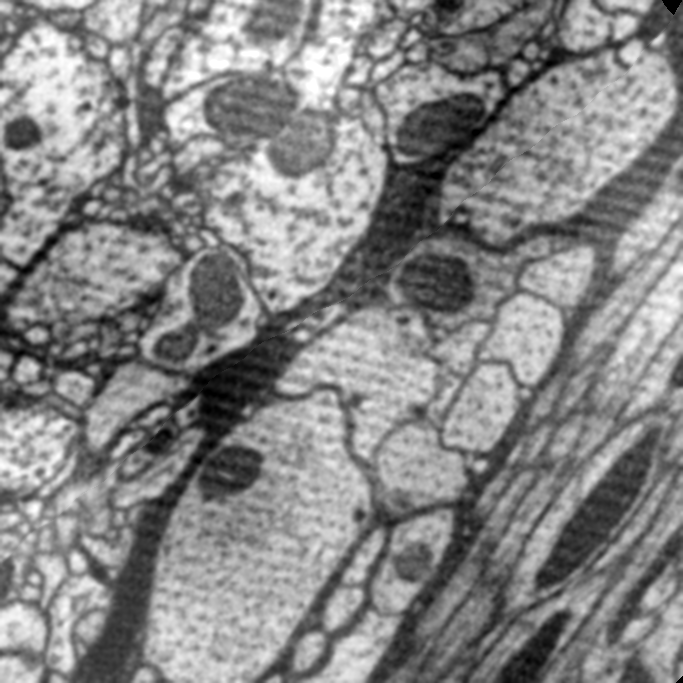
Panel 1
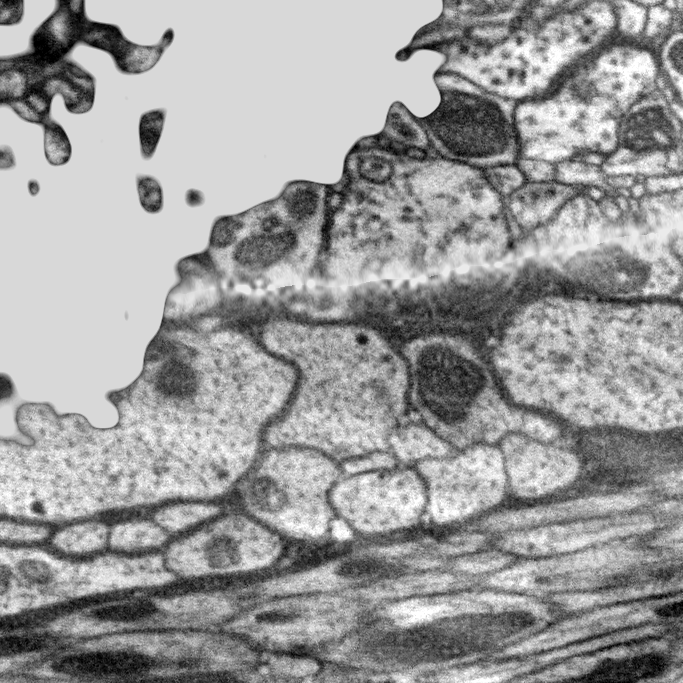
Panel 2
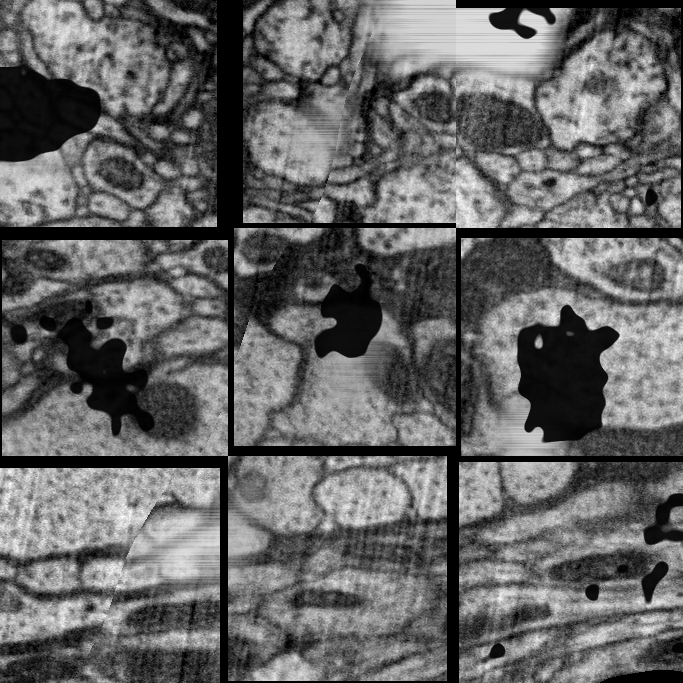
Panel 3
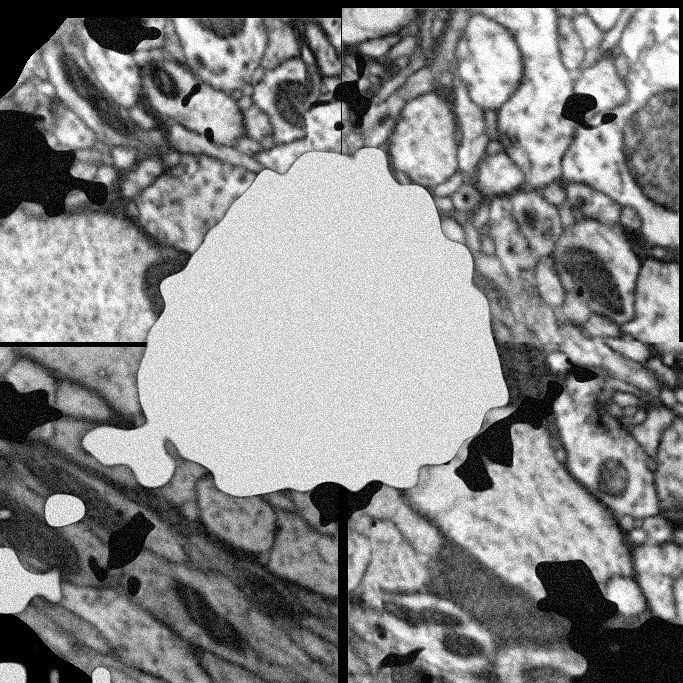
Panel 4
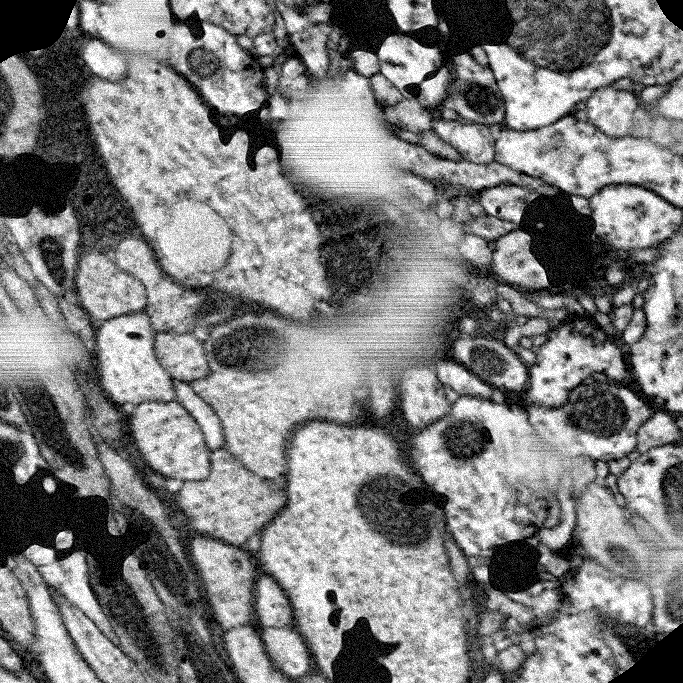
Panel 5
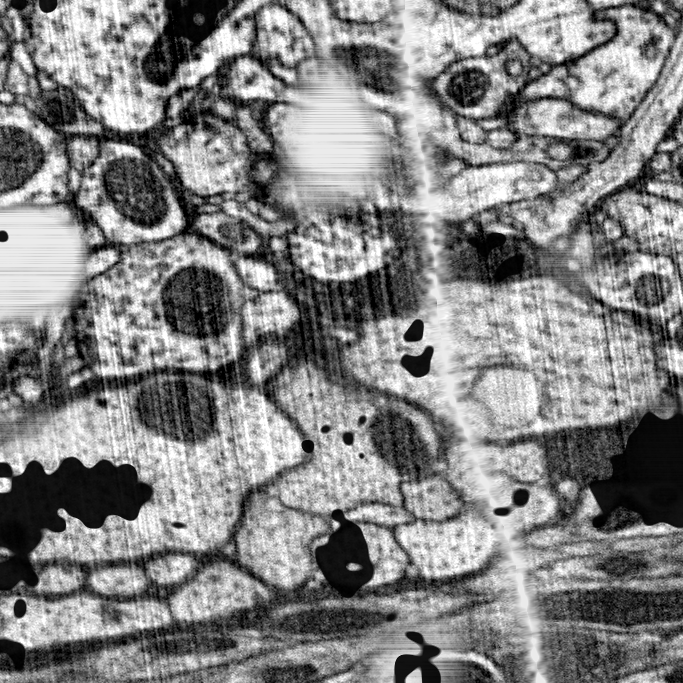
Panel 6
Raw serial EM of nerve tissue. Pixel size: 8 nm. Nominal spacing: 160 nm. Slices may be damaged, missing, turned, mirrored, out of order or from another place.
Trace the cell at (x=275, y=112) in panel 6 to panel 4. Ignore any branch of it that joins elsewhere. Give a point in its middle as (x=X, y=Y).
(x=421, y=145)

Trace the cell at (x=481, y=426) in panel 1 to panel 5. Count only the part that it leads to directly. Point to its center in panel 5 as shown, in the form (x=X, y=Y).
(x=171, y=442)

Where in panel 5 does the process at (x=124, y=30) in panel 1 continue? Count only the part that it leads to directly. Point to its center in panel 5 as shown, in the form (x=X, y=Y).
(x=611, y=110)

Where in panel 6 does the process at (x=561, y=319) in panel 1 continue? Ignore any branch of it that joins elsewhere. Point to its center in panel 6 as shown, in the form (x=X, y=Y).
(x=452, y=549)

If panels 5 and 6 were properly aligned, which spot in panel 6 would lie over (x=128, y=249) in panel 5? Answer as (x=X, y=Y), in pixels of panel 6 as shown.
(x=539, y=454)

